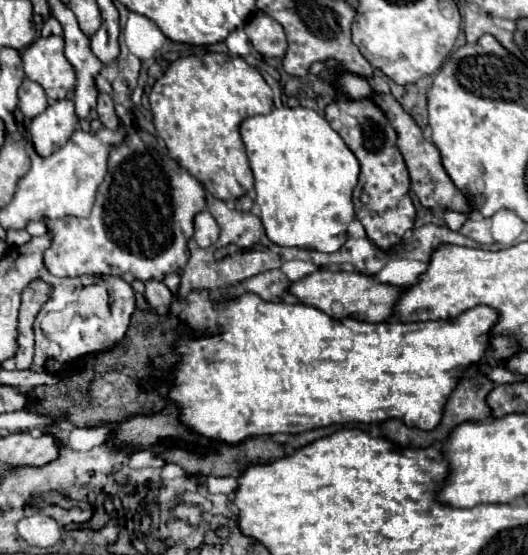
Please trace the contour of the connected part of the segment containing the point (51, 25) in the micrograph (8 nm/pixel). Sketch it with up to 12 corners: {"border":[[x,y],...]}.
{"border":[[54,16],[46,18],[40,34],[60,36],[62,26]]}

